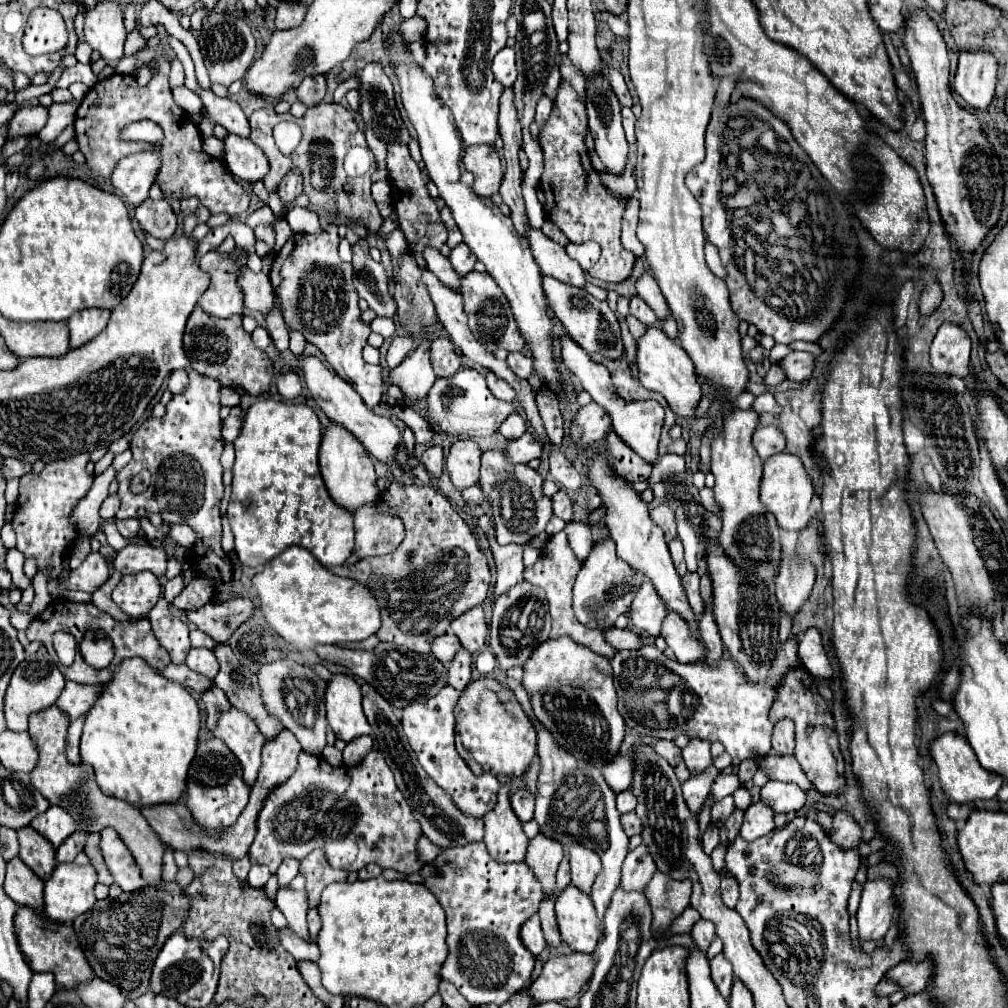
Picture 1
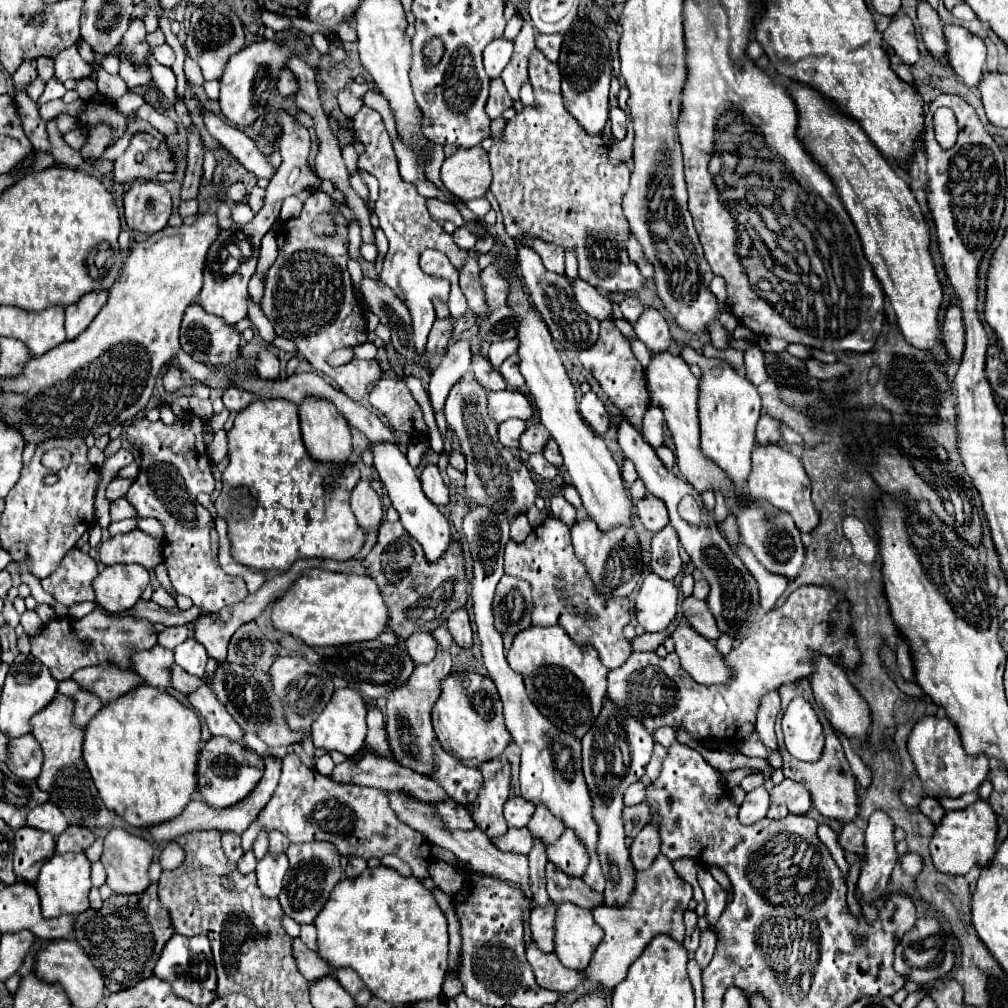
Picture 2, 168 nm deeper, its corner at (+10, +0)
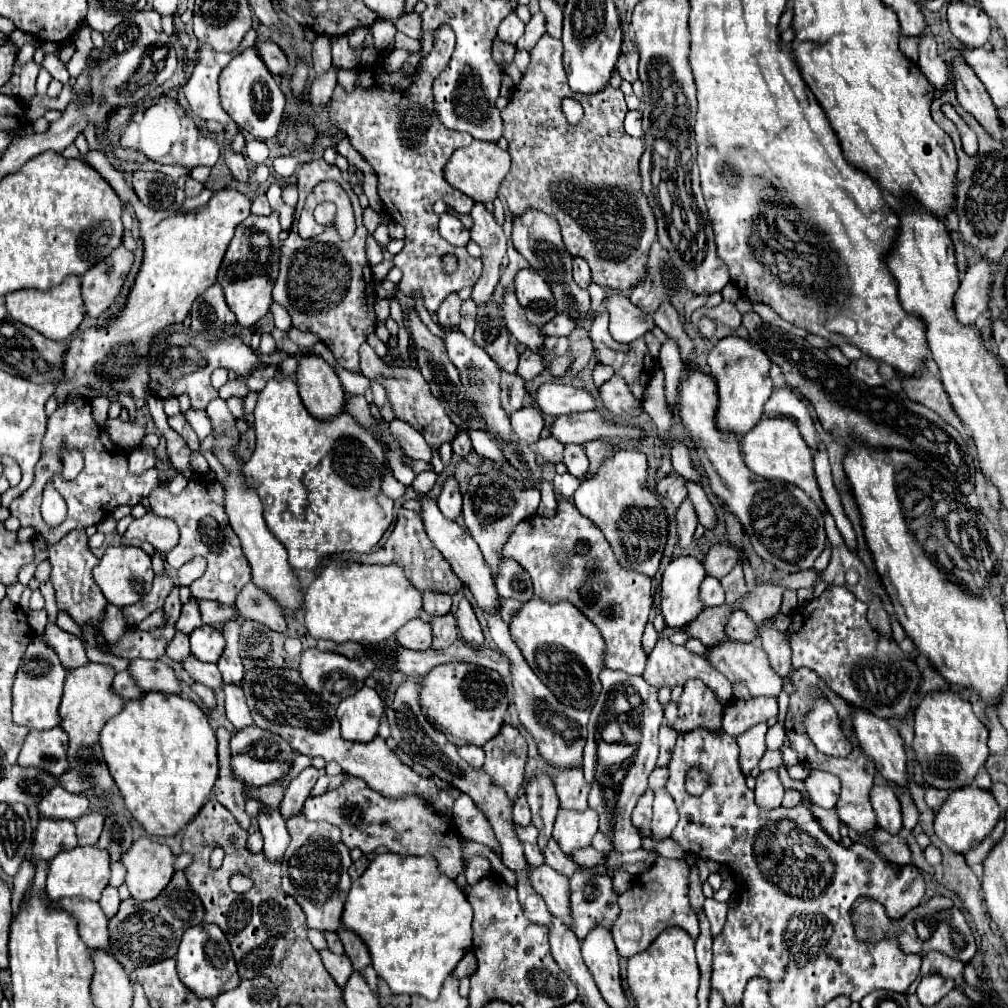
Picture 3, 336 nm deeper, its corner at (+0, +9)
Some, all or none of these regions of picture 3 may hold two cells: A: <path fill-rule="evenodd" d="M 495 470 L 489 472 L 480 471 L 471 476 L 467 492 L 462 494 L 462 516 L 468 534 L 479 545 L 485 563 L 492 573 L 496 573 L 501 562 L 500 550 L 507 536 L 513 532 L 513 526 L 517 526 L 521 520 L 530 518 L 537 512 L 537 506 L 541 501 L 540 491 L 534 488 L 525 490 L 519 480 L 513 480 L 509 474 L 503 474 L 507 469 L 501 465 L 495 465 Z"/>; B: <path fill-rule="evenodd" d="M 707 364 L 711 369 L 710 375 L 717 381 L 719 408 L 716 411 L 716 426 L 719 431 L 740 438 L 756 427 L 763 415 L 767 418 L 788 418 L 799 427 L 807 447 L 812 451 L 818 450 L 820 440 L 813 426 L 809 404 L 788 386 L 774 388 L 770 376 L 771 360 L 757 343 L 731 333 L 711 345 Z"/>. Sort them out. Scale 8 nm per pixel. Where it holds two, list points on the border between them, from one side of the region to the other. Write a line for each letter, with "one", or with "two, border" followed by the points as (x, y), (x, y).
A: one
B: two, border (774, 388), (763, 405), (764, 414)

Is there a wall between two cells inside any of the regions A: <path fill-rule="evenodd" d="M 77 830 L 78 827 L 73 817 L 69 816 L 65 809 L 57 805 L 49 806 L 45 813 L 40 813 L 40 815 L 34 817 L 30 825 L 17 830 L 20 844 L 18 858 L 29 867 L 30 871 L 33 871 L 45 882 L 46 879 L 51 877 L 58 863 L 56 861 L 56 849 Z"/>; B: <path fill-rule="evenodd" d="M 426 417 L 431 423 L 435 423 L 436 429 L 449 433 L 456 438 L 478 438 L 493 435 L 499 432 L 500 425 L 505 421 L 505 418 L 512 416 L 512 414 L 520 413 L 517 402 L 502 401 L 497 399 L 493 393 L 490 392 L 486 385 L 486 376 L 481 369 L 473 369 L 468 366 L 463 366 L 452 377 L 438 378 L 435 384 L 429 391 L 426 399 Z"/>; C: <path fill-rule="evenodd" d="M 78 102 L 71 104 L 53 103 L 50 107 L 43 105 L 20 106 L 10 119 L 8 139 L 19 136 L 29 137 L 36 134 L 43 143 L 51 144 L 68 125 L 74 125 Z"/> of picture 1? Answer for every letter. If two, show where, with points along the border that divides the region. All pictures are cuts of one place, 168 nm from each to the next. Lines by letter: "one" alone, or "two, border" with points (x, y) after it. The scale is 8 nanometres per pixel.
A: two, border (29, 826), (32, 826), (55, 849)
B: one
C: two, border (48, 107), (49, 113), (46, 123), (37, 135)

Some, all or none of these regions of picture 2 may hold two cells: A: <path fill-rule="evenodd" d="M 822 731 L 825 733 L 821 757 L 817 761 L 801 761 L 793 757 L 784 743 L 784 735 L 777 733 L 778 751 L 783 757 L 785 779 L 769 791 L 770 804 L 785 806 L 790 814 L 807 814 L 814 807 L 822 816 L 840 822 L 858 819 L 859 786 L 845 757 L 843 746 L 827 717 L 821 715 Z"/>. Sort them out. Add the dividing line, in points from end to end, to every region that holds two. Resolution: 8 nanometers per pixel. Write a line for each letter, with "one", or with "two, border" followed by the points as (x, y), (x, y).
A: two, border (785, 778), (797, 780), (807, 790), (812, 806)

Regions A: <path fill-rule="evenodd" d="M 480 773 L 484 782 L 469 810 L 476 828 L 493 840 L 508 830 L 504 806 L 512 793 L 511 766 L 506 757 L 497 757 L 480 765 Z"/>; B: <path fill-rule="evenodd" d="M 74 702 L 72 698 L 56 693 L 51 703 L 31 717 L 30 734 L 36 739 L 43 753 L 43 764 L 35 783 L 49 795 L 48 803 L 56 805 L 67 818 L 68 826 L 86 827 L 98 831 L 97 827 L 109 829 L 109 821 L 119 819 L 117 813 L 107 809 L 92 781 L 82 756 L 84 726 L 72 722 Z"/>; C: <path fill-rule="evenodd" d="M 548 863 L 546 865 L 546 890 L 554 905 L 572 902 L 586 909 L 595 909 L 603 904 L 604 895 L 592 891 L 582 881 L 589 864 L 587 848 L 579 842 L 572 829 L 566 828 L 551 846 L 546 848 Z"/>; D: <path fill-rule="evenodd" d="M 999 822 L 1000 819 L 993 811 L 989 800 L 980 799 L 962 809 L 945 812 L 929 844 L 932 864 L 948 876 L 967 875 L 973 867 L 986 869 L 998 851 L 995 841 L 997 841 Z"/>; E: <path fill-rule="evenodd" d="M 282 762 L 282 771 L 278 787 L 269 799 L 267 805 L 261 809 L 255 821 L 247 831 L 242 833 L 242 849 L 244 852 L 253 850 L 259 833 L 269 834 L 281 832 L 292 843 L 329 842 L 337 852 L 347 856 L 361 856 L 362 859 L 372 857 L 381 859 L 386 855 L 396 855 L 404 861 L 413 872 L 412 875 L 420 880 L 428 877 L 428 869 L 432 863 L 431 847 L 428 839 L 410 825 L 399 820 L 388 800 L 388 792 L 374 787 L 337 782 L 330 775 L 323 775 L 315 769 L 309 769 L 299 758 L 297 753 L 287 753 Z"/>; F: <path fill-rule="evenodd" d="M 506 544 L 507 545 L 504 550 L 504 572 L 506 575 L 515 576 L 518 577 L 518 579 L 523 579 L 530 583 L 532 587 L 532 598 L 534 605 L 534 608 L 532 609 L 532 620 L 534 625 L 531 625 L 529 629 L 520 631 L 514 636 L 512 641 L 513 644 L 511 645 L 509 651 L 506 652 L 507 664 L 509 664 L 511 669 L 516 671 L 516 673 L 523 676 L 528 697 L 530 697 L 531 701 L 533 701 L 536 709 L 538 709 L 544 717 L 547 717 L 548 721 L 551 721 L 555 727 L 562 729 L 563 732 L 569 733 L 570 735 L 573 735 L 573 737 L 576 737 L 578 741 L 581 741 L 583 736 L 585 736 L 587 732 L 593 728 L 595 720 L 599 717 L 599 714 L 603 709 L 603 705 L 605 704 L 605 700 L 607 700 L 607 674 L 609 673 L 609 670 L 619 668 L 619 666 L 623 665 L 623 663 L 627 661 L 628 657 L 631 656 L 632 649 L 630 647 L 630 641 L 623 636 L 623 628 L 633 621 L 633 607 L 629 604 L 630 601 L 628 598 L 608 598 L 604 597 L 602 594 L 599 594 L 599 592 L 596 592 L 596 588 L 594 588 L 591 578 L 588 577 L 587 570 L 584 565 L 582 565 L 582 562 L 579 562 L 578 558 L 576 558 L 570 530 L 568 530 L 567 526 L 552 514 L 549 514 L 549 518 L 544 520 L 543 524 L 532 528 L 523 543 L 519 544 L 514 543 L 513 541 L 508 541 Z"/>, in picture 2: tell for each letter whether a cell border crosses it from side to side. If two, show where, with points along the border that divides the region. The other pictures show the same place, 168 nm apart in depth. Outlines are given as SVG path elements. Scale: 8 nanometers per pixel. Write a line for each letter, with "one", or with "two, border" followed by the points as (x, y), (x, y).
A: one
B: one
C: two, border (548, 860), (570, 876), (581, 878)
D: one
E: one
F: two, border (534, 625), (558, 624), (575, 643), (589, 645), (610, 669)

